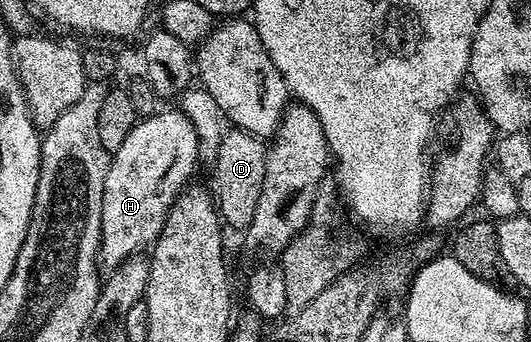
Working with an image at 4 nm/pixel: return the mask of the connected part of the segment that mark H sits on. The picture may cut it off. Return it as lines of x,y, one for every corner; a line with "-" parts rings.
159,110
155,116
139,119
120,150
112,153
108,178
104,178
102,241
98,247
103,269
116,269
128,257
141,253
145,244
153,245
178,193
191,183
190,175
199,164
197,135
185,113

